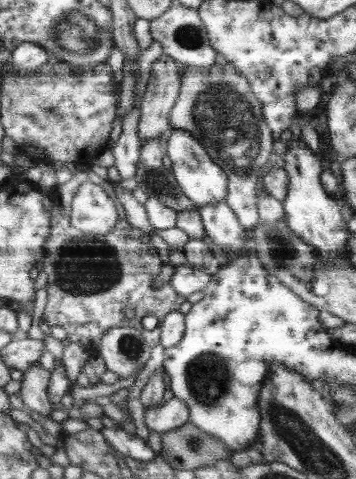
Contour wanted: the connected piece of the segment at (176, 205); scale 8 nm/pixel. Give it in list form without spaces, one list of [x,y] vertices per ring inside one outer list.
[[[161,135],[157,139],[145,141],[141,145],[139,163],[135,180],[140,188],[157,201],[174,209],[178,214],[187,209],[196,209],[179,188],[177,181],[171,176],[171,171],[163,166],[163,153],[161,151]]]

